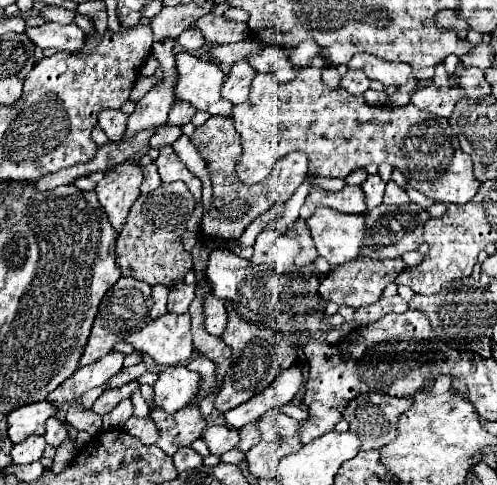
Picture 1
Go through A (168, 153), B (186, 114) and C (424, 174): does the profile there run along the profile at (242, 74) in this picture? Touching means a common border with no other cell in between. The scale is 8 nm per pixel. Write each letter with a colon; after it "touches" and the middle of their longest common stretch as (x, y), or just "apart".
A: apart
B: apart
C: touches (249, 90)

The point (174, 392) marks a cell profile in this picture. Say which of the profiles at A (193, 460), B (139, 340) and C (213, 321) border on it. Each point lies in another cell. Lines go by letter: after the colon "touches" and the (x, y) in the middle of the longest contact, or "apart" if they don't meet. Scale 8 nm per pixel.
A: apart
B: touches (176, 364)
C: apart

